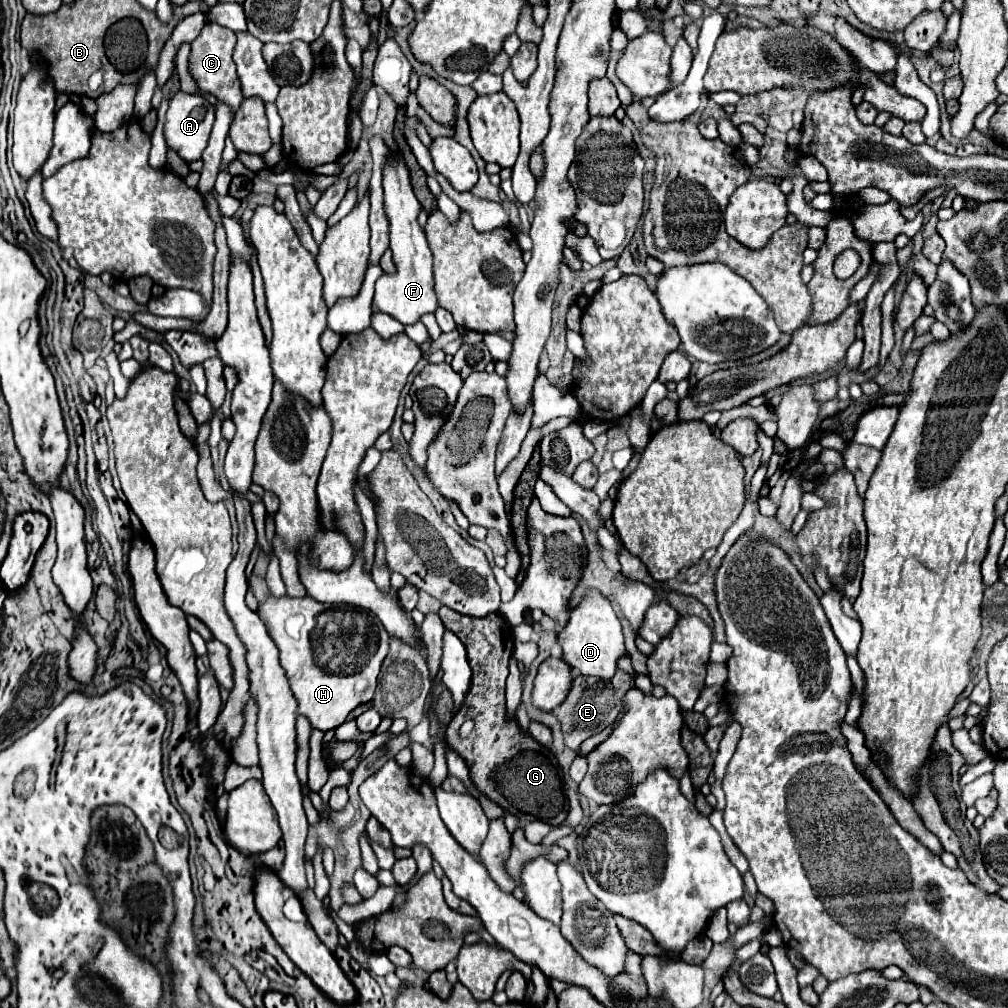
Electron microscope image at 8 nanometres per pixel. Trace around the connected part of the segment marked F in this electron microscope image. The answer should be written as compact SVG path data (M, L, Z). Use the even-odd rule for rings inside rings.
M402 161L390 163L384 169L382 187L384 187L386 215L390 221L390 249L394 253L394 263L398 273L396 275L386 273L376 281L372 309L388 313L400 323L408 325L408 323L416 323L424 313L434 313L438 307L438 299L434 295L434 277L432 277L432 253L426 235L418 225L418 215L422 211L422 205L412 193L410 175Z

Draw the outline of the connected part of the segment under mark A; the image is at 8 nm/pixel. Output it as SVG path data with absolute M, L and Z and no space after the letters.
M178 91L170 99L170 107L166 111L166 123L164 123L164 137L170 149L174 149L186 163L198 161L202 157L202 149L206 149L210 131L214 125L214 107L200 95L190 95L184 91Z

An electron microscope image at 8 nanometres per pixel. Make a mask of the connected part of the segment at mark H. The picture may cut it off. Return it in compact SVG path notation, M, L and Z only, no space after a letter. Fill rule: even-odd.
M268 593L266 601L258 607L258 615L262 617L272 641L280 649L280 665L286 669L286 675L290 679L292 693L298 701L298 713L308 717L312 727L320 731L334 729L344 723L346 715L352 709L374 697L376 679L380 665L388 655L390 641L390 635L386 633L386 629L382 629L382 623L378 621L378 617L374 617L374 613L348 605L318 603L312 597L290 599L288 595L274 597L272 593Z

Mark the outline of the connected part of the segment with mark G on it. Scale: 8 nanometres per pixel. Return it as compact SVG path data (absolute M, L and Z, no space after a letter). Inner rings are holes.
M440 607L438 615L444 627L456 633L464 643L468 663L472 667L470 693L466 693L466 701L462 703L460 719L454 717L446 729L450 749L466 761L474 787L498 803L506 813L512 813L526 823L536 819L552 821L564 811L566 805L554 753L546 745L540 745L528 731L522 731L514 717L506 715L504 687L508 677L508 659L514 651L514 633L510 623L500 613L490 613L476 619L460 615L450 607ZM468 718L474 719L476 726L468 738L460 739L458 729Z

